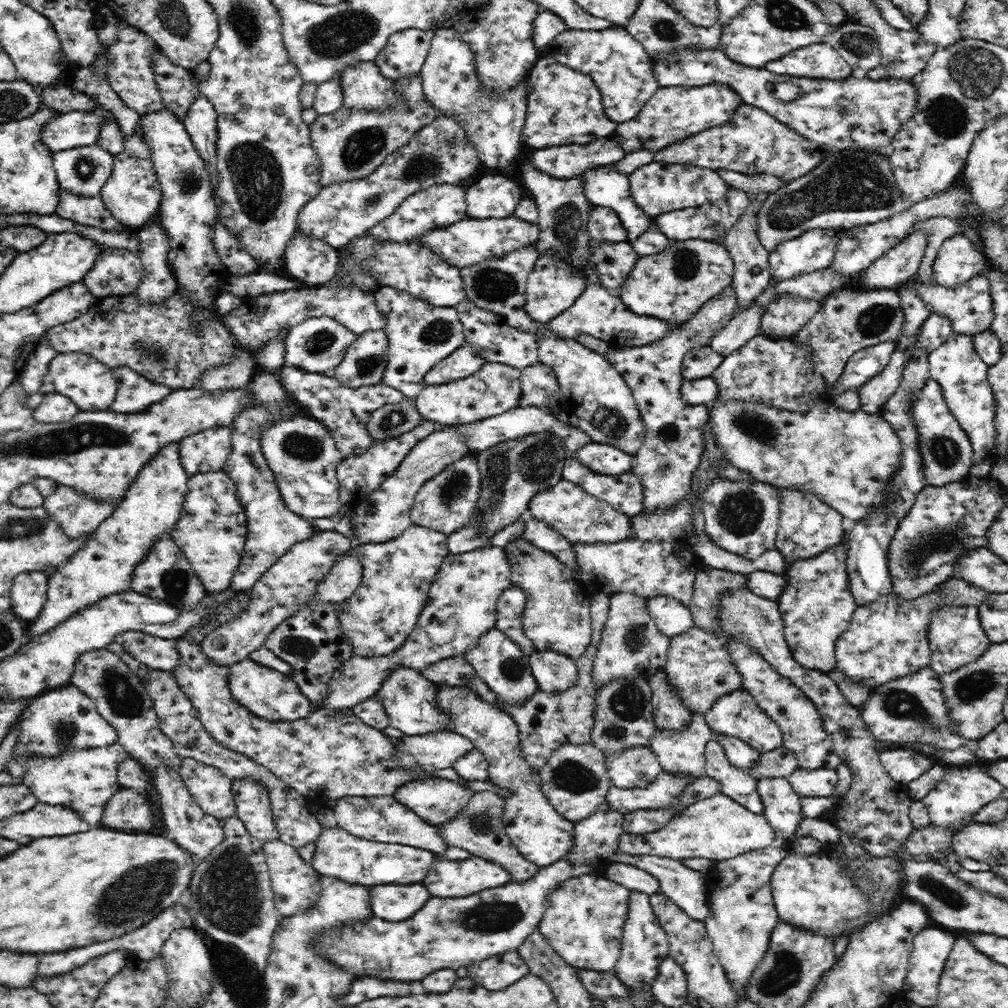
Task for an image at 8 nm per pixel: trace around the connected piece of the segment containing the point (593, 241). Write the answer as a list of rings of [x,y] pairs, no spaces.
[[[592,206],[589,210],[587,229],[590,247],[602,243],[620,243],[628,241],[619,216],[615,210],[605,206]]]

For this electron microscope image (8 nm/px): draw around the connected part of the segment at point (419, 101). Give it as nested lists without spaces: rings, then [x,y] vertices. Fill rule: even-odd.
[[[409,73],[406,76],[395,77],[393,86],[397,90],[397,101],[392,106],[386,106],[384,109],[357,109],[347,108],[344,104],[330,114],[318,115],[315,121],[309,124],[311,132],[312,146],[316,149],[316,154],[320,157],[320,184],[327,185],[332,181],[356,180],[360,177],[368,176],[374,172],[377,166],[392,154],[394,150],[402,148],[405,144],[411,142],[411,138],[421,128],[432,124],[438,115],[435,106],[426,99],[424,94],[421,75]]]

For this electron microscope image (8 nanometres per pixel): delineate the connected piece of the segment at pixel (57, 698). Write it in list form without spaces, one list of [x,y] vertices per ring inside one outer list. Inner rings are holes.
[[[72,684],[28,699],[28,704],[25,705],[25,710],[21,713],[16,726],[20,728],[18,730],[18,740],[16,740],[16,747],[14,748],[12,757],[6,762],[6,766],[4,766],[4,771],[19,782],[23,781],[27,764],[31,762],[31,759],[58,758],[60,754],[70,754],[71,751],[110,747],[117,742],[116,730],[100,716],[90,697]]]

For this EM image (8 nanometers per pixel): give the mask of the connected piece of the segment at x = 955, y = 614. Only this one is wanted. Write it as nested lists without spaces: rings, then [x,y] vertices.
[[[942,607],[931,616],[928,639],[932,651],[929,667],[938,676],[978,660],[992,643],[982,628],[978,607]]]

